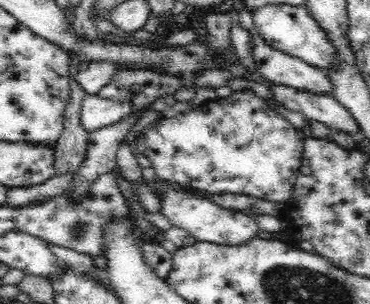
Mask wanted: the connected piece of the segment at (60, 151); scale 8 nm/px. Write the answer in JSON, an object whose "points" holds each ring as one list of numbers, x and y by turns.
{"points":[[68,51,69,56,69,101,63,109,63,133,55,144,53,177,75,173,85,159,87,130,79,124,79,109,87,93,81,89,77,75,82,59,77,51]]}

